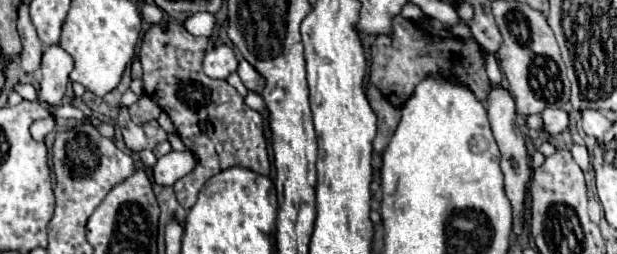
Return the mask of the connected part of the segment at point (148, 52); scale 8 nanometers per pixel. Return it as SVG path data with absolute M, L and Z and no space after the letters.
M167 20L153 24L147 30L139 50L145 94L153 98L163 112L169 114L183 144L199 154L199 164L195 170L173 184L177 202L185 210L195 204L201 186L213 174L225 168L241 166L263 176L269 176L271 172L263 116L251 110L237 94L237 90L225 80L213 80L205 76L201 62L207 44L209 38L193 36L181 22Z

